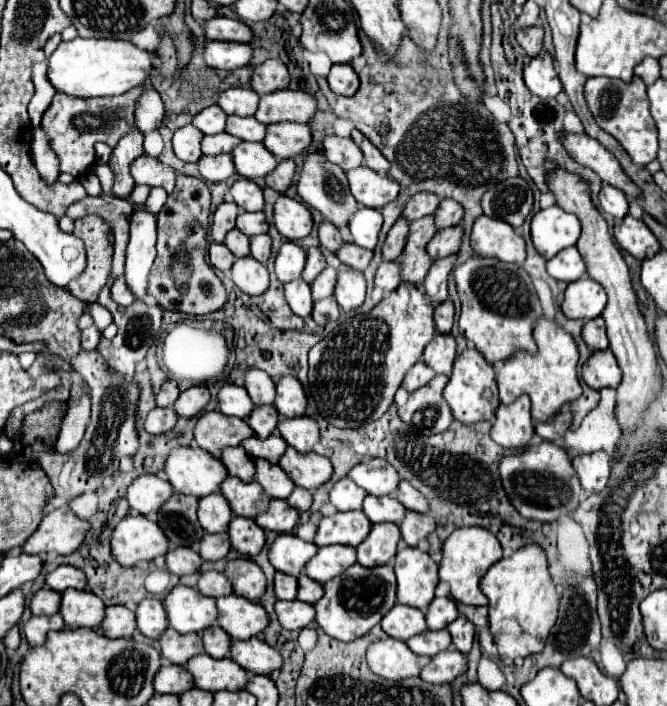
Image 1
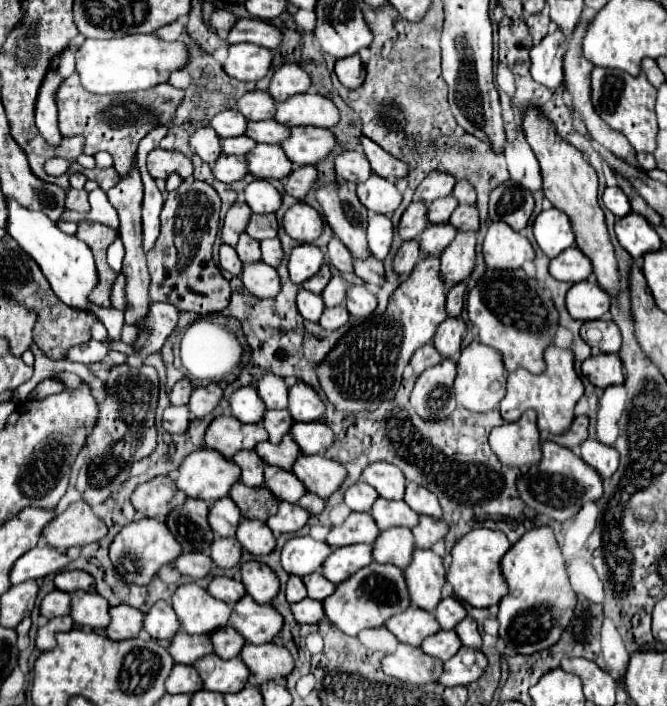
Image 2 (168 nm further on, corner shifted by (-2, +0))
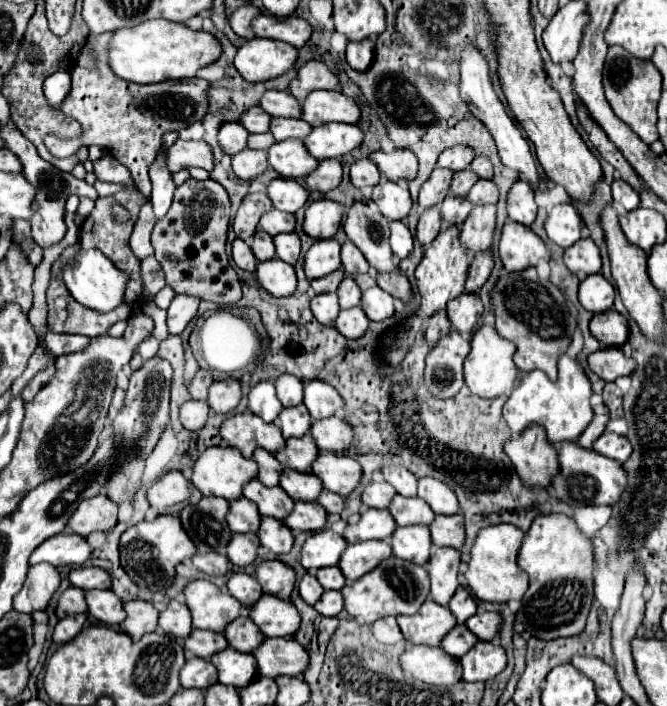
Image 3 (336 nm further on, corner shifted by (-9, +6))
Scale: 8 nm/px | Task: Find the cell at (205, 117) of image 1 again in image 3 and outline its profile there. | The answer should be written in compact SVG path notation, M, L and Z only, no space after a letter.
M254 106L254 108L248 108L248 110L240 116L240 124L242 124L250 134L268 132L270 116L268 116L266 112L262 112L262 108Z

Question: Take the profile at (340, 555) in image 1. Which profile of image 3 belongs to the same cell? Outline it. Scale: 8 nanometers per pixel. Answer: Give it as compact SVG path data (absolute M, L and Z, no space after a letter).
M366 540L366 542L356 542L348 544L344 550L338 566L342 574L346 576L348 582L358 580L372 568L376 568L382 560L390 556L390 544L386 540Z

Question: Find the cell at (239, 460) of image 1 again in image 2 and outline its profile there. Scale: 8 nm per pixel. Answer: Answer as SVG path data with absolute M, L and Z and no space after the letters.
M243 450L233 456L233 462L241 468L241 482L247 486L261 486L263 484L263 468L265 462L253 452Z

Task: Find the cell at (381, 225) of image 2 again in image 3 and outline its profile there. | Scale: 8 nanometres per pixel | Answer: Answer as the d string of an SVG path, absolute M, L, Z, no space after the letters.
M402 220L390 222L390 248L398 258L406 258L414 248L414 238Z

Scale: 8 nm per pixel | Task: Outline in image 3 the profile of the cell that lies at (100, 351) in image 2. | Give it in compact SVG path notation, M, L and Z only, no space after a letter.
M46 332L44 338L48 350L54 356L61 356L63 354L80 352L82 348L88 348L90 340L88 336L74 336L74 334L54 334L54 332Z

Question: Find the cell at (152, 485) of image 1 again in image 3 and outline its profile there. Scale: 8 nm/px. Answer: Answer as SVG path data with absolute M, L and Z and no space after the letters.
M178 470L164 474L148 488L148 502L160 514L176 516L186 504L196 504L200 496L202 494L192 486L192 482L188 482Z

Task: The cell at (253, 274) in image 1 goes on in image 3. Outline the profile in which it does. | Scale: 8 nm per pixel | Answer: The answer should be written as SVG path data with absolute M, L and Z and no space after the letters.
M272 258L266 262L258 262L256 276L262 288L266 288L274 296L290 296L296 288L294 268L280 258Z

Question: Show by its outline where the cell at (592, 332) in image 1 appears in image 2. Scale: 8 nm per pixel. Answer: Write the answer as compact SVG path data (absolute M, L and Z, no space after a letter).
M591 320L581 328L581 338L601 352L617 352L621 348L621 332L613 320Z

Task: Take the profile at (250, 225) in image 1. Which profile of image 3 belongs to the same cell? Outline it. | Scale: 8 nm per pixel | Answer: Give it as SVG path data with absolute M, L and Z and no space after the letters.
M270 210L260 218L260 228L264 232L268 232L270 236L282 234L282 232L292 232L294 230L294 214L288 212L280 212L280 210Z

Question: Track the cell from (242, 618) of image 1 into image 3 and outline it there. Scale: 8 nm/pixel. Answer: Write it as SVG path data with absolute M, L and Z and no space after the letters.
M262 594L258 602L246 606L246 610L264 636L292 636L300 624L294 604L270 594Z

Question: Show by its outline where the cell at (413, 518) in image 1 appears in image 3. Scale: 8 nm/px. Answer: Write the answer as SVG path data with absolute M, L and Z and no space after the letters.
M462 514L452 516L436 516L430 524L432 544L434 546L452 546L460 548L464 544L464 524Z

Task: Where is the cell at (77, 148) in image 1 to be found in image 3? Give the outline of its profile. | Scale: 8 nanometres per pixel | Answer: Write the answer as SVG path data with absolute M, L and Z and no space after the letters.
M110 34L88 36L86 48L94 54L96 66L94 68L76 68L72 72L72 90L62 102L62 112L82 124L82 146L98 144L110 150L116 158L120 156L120 164L124 164L132 178L134 186L144 194L150 196L150 178L148 168L154 162L162 134L168 130L182 130L192 122L202 120L208 108L206 100L206 80L190 78L190 80L172 80L172 82L158 82L158 84L134 84L114 76L106 64L106 42Z

